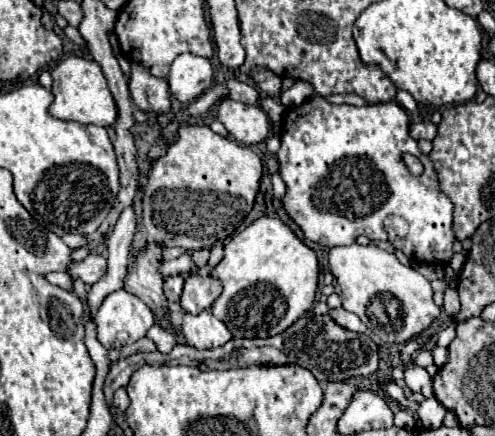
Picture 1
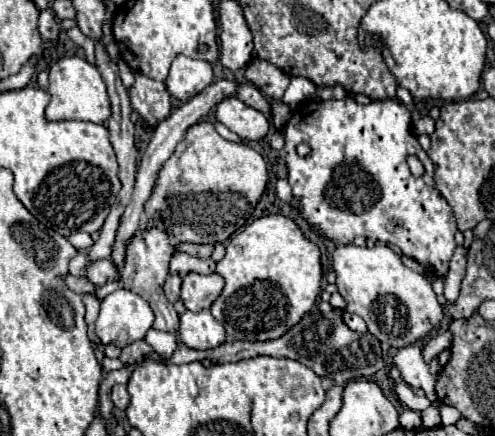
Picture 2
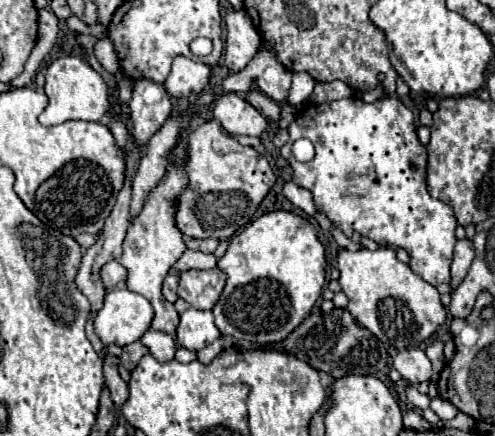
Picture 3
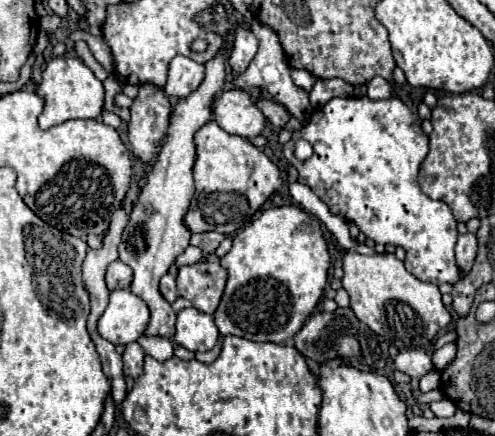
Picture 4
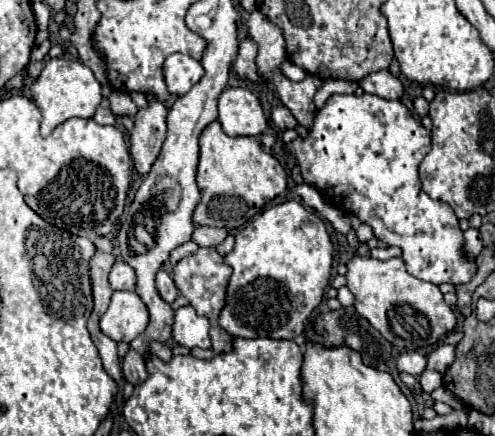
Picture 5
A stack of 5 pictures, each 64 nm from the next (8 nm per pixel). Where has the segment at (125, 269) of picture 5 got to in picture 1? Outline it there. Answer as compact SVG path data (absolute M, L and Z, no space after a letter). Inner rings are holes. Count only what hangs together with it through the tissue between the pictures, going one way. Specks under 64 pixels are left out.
M90 254L80 264L68 266L68 274L72 276L72 280L80 278L84 284L94 284L104 276L104 272L106 272L106 258L102 254Z

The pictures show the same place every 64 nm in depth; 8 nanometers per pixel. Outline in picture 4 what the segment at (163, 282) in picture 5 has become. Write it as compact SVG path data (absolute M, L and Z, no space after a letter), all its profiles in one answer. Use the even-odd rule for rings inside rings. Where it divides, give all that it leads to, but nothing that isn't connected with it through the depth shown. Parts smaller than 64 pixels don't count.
M164 274L160 278L160 294L172 304L178 298L178 290L176 290L176 280L172 274Z

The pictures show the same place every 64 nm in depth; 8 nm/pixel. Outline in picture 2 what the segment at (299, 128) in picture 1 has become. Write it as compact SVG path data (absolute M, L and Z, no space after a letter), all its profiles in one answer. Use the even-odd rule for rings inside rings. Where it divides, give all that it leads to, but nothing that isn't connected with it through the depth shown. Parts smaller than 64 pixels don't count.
M352 96L326 102L312 100L292 112L292 118L286 124L286 144L280 150L280 158L288 166L288 182L292 184L294 196L300 202L298 210L312 226L320 230L322 236L344 245L352 244L354 236L364 236L374 242L398 246L402 254L422 264L430 278L436 280L444 278L448 272L448 262L456 248L454 234L458 228L450 204L434 188L432 160L410 130L410 112L400 100L394 98L374 100L370 104L358 104ZM300 142L308 142L312 146L310 156L300 158L296 154L294 148ZM408 156L416 156L424 164L424 174L420 178L410 174L406 164Z

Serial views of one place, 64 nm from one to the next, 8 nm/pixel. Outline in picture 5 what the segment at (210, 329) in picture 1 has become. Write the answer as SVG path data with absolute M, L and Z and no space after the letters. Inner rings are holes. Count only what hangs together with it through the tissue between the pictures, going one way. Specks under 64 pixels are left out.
M182 306L174 312L172 338L186 348L210 348L210 322L206 316L198 316L192 306Z

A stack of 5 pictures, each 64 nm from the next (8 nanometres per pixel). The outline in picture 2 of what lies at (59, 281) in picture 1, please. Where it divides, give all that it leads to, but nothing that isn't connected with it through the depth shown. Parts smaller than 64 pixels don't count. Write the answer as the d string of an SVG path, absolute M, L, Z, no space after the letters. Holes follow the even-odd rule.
M66 276L66 284L68 286L72 286L72 290L74 292L78 292L78 294L88 294L88 296L94 296L96 298L96 284L92 284L86 276Z

